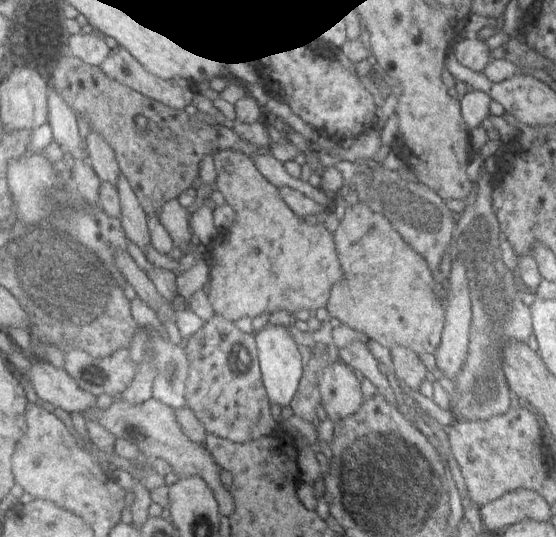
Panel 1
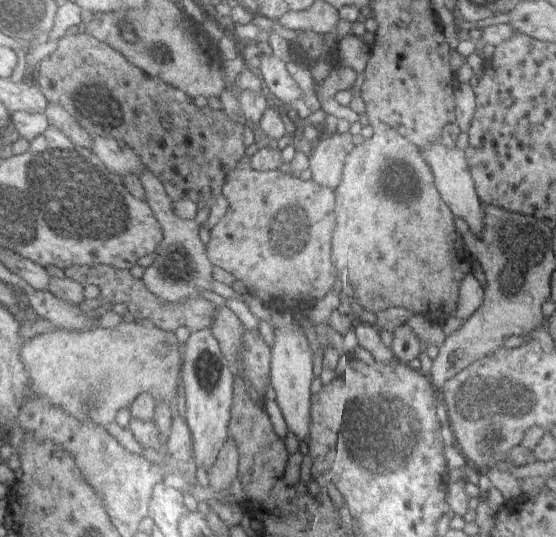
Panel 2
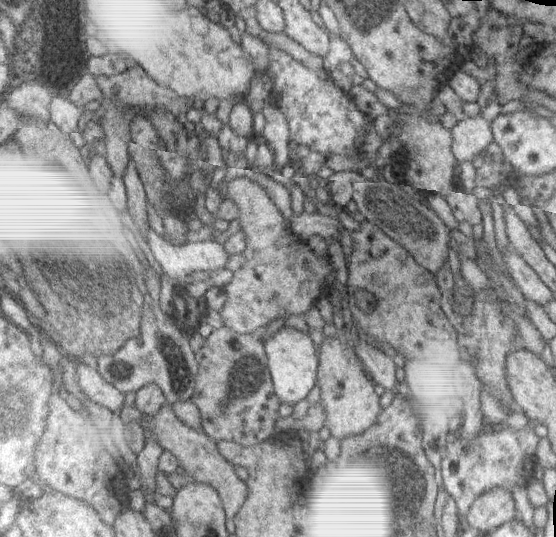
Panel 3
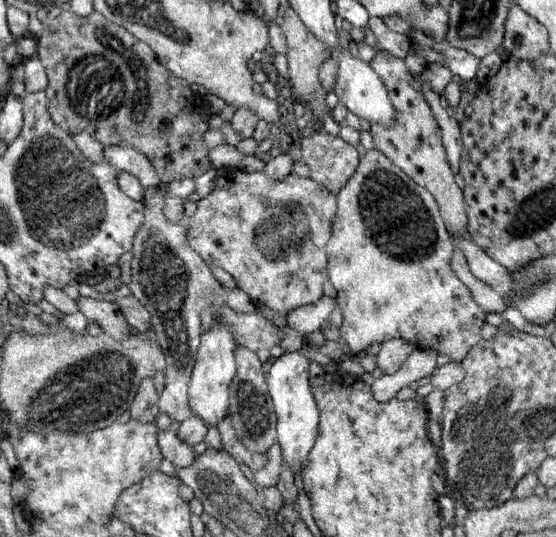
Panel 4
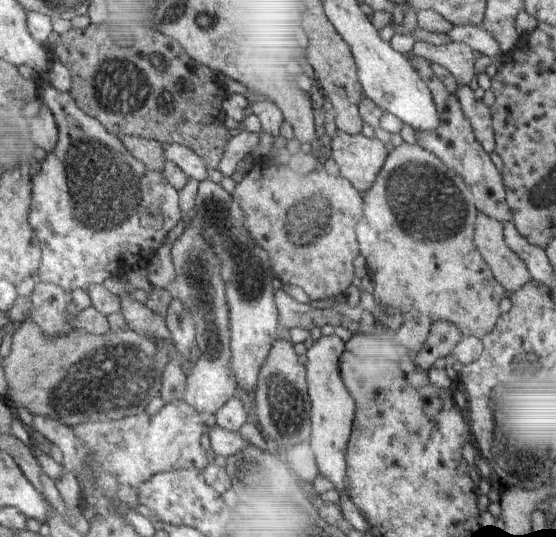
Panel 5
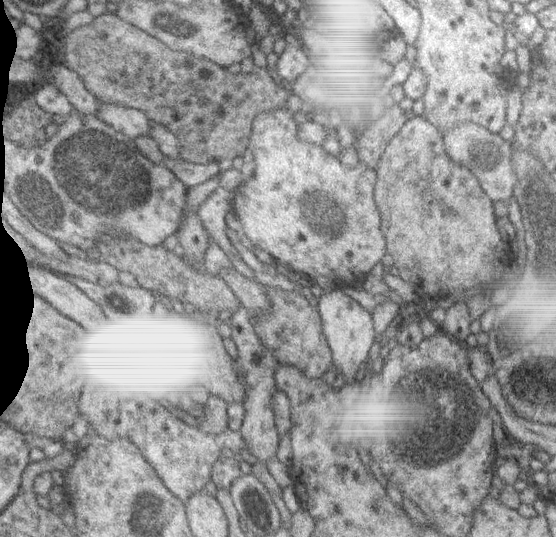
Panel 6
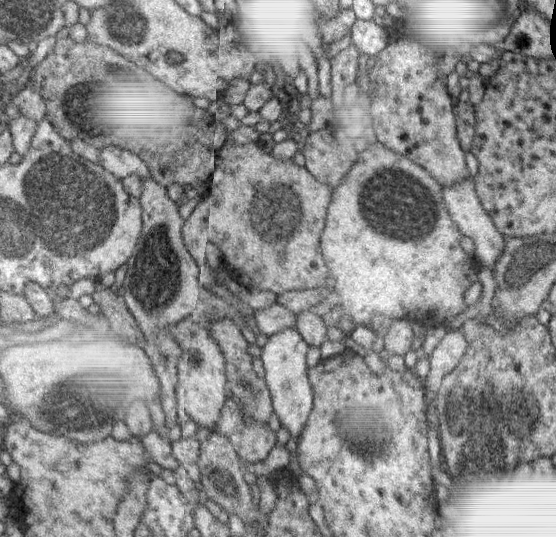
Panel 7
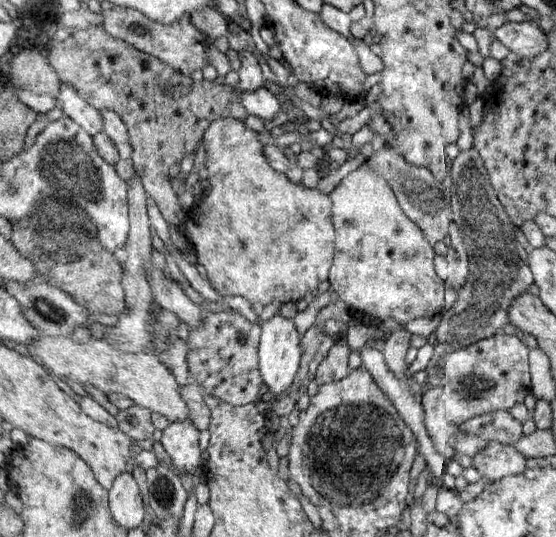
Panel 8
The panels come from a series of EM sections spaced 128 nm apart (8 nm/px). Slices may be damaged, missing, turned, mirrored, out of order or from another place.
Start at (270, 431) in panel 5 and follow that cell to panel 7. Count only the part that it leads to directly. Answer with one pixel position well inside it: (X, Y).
(253, 394)

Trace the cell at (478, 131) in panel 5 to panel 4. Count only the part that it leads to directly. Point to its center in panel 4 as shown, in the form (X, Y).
(451, 133)

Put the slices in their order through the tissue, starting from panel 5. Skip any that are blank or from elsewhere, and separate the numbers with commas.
5, 4, 7, 2, 6, 8, 1, 3

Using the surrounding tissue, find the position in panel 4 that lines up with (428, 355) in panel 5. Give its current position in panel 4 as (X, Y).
(399, 378)

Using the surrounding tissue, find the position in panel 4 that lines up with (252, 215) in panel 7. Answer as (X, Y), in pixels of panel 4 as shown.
(258, 237)

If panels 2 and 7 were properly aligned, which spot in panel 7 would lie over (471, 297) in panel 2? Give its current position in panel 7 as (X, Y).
(471, 298)

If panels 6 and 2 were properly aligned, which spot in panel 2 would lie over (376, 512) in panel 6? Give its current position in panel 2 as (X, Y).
(337, 523)

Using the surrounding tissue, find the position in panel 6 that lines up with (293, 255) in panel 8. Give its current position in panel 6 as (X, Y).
(347, 233)

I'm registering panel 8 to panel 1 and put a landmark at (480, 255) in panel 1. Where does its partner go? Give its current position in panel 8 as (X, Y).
(476, 204)

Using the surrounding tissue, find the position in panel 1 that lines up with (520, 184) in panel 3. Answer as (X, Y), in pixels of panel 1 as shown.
(538, 152)

